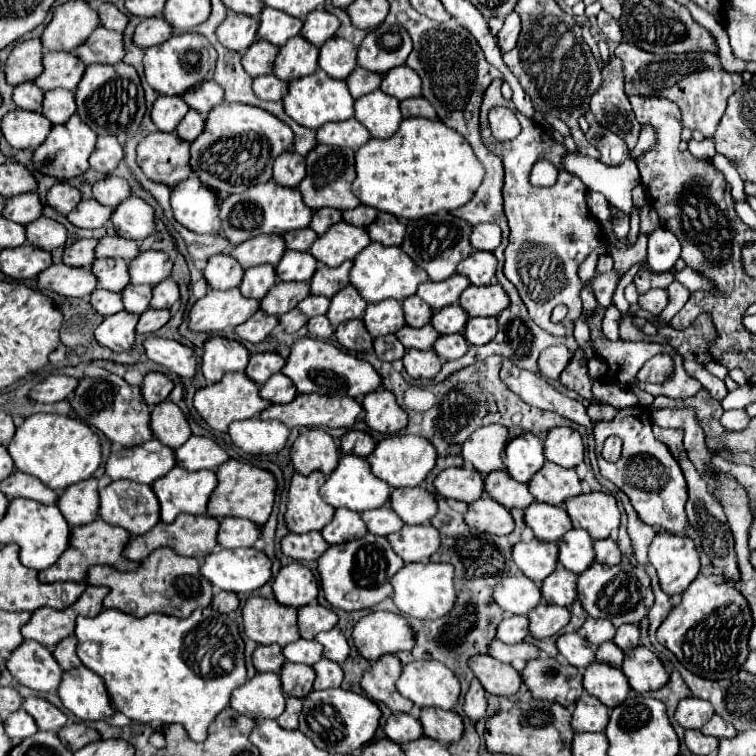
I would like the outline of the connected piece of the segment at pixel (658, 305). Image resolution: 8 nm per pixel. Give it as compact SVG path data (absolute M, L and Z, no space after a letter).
M648 290L646 294L640 294L640 298L638 298L638 306L654 316L664 310L666 302L668 302L666 290Z

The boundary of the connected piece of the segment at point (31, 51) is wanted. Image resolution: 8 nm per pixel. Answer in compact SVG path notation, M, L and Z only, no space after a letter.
M26 40L12 48L6 60L6 82L10 86L18 86L22 82L32 82L42 72L42 42Z

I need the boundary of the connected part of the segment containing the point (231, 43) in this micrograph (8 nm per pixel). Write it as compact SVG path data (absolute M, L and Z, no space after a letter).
M228 14L226 20L216 28L216 38L224 48L244 54L244 50L256 40L256 30L256 18L246 14Z

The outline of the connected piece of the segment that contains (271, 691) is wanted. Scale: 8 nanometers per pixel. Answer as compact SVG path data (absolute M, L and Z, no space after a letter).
M258 672L230 696L230 706L252 720L278 718L284 712L284 702L280 676L274 672Z

